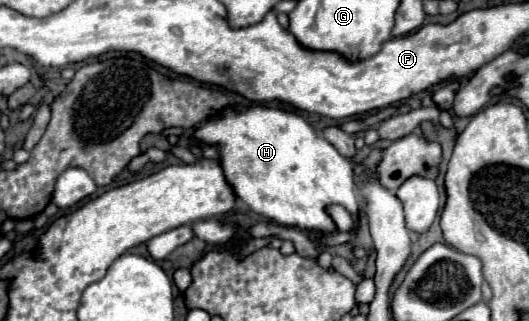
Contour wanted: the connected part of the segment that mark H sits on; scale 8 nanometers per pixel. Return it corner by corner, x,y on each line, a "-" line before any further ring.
242,108
242,112
230,112
230,116
222,116
222,120
210,120
210,124
200,126
194,138
220,146
218,154
228,184
256,214
282,226
334,234
338,228
326,208
340,204
352,214
352,232
356,232
360,224
360,204
354,184
354,166
340,156
328,140
320,138
302,116
276,108

